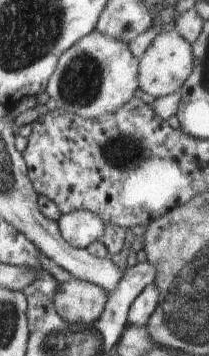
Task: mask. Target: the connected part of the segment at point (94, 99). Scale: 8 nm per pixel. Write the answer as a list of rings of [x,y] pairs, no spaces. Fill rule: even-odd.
[[[95,29],[59,56],[55,71],[46,87],[47,95],[55,101],[57,108],[94,120],[103,116],[104,113],[113,112],[124,106],[134,96],[138,88],[138,65],[138,59],[131,54],[126,43],[106,36]]]

